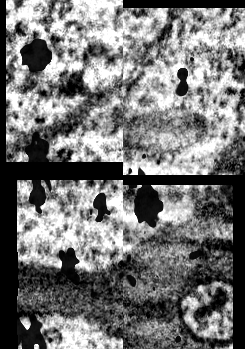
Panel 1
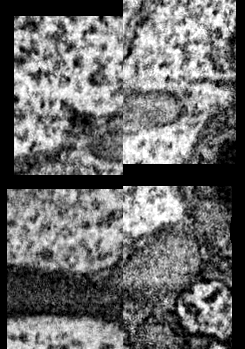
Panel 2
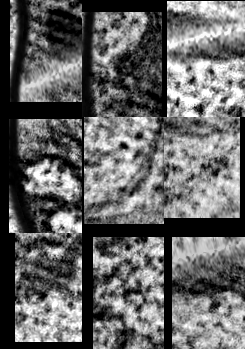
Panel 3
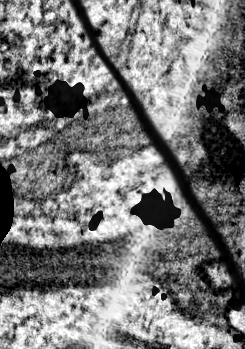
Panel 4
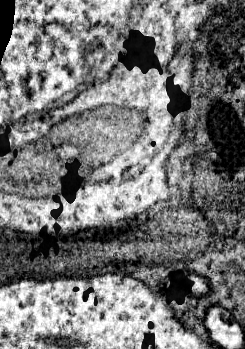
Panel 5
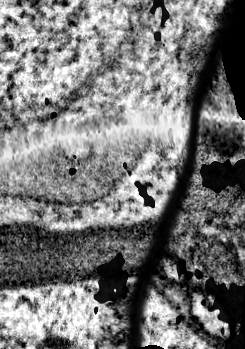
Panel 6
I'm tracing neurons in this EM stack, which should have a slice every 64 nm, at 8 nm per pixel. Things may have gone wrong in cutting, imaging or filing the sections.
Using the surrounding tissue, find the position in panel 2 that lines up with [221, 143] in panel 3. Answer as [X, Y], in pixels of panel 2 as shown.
[130, 147]

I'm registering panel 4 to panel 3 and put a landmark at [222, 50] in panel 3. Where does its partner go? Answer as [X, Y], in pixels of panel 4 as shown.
[39, 291]

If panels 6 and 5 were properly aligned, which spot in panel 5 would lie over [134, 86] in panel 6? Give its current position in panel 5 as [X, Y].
[124, 78]

